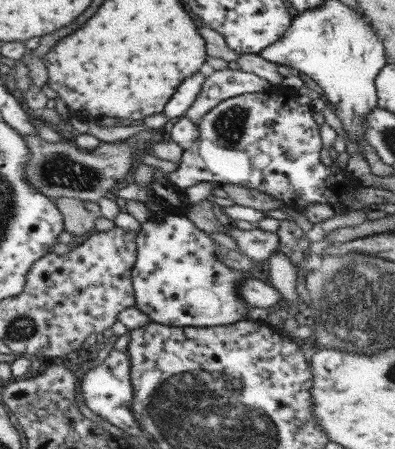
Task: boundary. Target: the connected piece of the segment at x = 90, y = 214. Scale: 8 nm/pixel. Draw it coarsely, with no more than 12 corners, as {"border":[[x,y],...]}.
{"border":[[59,196],[64,232],[77,240],[94,232],[96,202]]}

